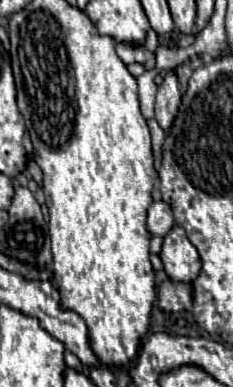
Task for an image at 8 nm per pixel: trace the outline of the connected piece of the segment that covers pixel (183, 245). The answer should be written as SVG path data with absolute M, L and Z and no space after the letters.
M175 226L165 236L159 256L165 264L167 276L173 282L191 284L201 272L201 258L197 254L197 248L189 242L189 238L181 226Z

